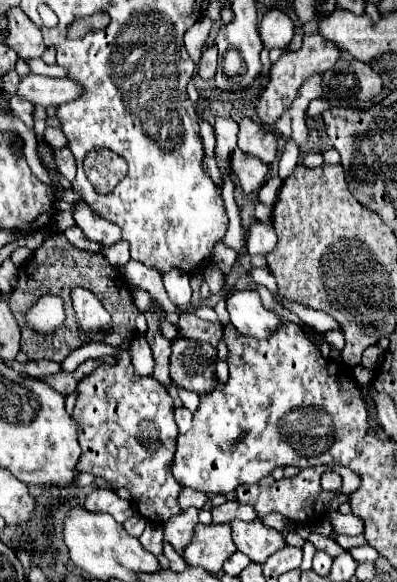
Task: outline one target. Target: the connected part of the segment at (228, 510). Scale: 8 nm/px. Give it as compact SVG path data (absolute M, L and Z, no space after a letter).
M229 500L221 506L215 506L211 510L211 514L213 514L215 524L227 524L227 522L233 522L233 520L245 520L245 522L257 520L255 508L241 504L241 502L235 502L235 500Z

